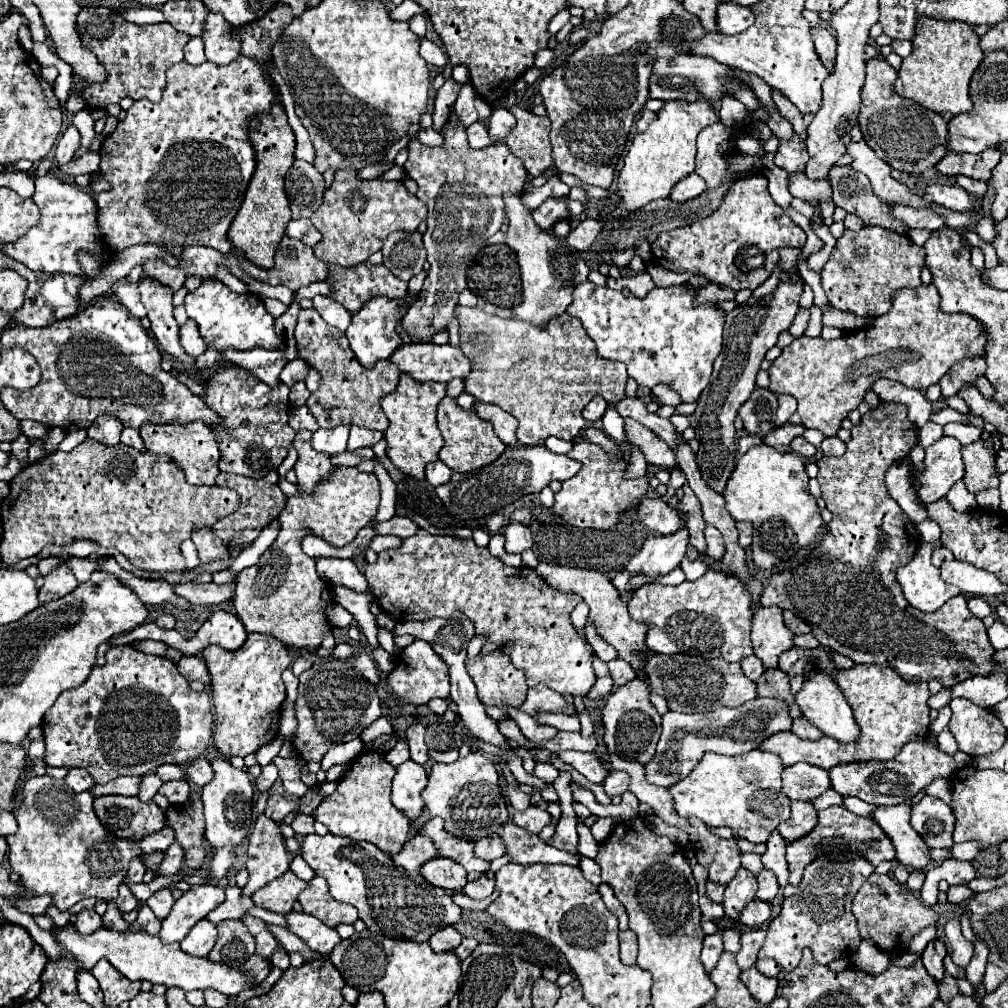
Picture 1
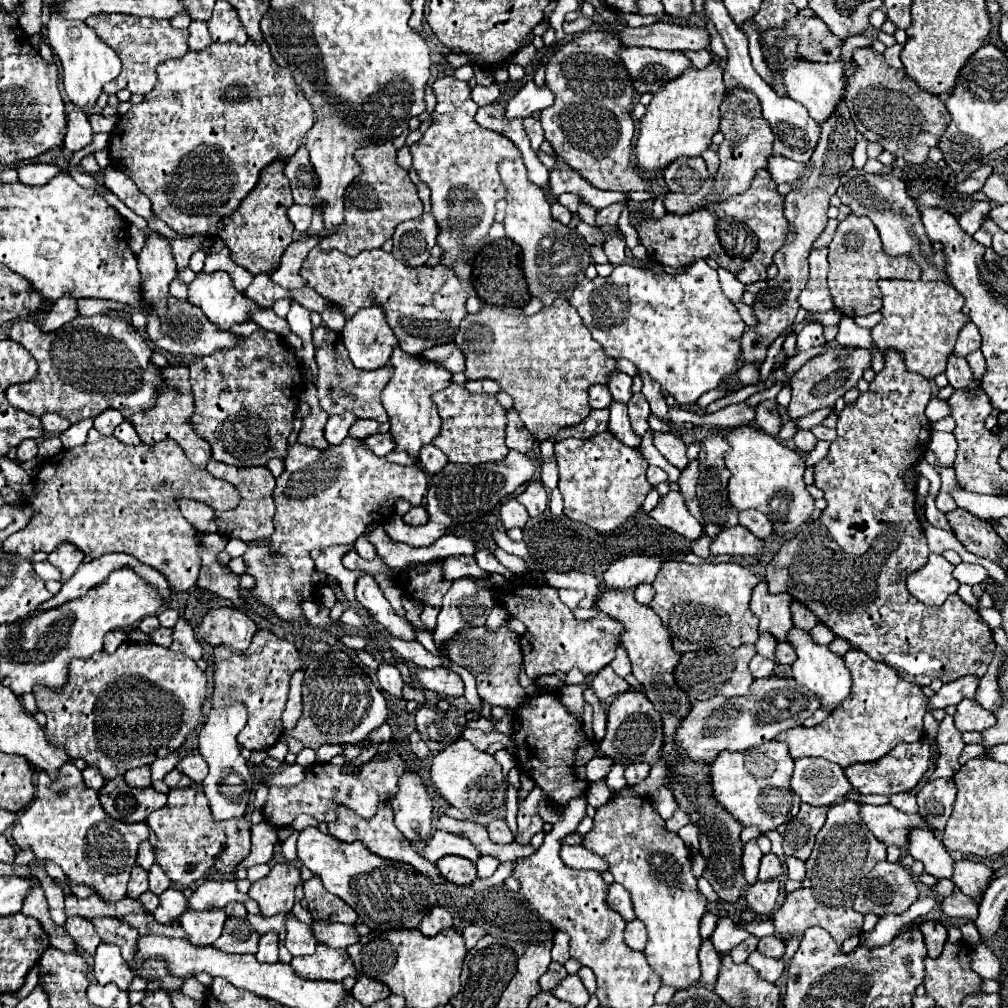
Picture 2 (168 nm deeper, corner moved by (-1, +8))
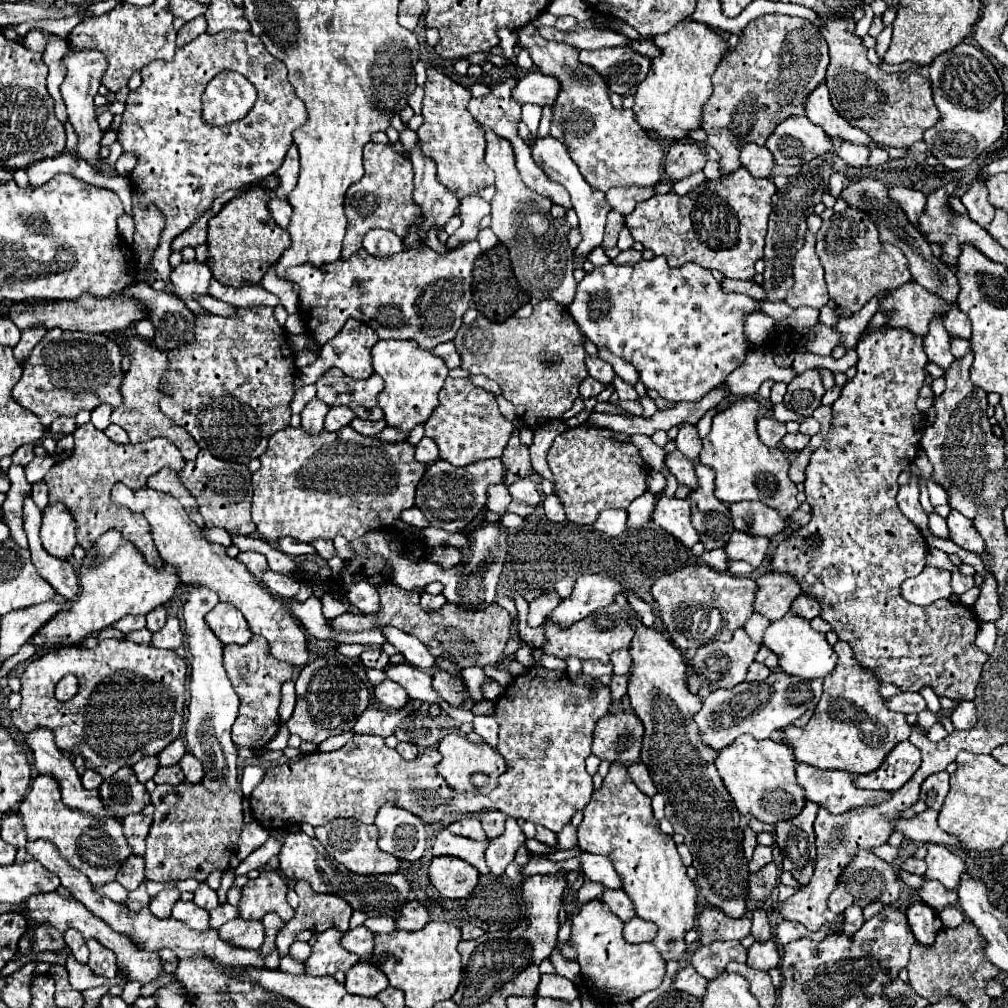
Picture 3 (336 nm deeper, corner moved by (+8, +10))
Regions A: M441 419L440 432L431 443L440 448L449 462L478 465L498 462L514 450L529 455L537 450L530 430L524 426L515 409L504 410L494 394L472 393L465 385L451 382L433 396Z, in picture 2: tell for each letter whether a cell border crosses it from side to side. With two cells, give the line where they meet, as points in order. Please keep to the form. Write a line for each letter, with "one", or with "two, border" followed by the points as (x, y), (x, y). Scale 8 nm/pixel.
A: two, border (507, 411), (504, 443), (509, 450)

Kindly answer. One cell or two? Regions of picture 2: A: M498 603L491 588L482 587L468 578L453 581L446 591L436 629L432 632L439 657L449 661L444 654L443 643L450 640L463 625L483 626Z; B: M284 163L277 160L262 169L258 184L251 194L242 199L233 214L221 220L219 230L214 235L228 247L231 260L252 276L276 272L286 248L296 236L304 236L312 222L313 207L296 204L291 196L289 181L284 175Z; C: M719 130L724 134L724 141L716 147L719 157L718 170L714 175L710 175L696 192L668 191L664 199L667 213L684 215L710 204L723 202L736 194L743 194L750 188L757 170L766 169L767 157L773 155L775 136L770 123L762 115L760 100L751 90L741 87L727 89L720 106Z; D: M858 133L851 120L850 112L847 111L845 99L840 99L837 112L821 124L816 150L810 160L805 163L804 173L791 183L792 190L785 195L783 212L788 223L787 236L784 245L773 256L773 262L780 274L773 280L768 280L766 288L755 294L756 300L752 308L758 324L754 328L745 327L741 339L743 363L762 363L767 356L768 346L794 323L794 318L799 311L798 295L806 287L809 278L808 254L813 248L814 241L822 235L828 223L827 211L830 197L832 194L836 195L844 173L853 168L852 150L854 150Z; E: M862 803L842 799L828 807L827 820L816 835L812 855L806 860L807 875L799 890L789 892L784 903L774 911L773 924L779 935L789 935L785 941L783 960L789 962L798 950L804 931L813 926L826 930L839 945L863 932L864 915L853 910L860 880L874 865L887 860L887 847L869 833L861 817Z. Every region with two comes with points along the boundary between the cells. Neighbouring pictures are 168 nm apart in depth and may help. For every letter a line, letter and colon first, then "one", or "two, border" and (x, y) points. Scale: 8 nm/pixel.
A: one
B: two, border (294, 202), (287, 210), (286, 215), (296, 235)
C: one
D: one
E: one

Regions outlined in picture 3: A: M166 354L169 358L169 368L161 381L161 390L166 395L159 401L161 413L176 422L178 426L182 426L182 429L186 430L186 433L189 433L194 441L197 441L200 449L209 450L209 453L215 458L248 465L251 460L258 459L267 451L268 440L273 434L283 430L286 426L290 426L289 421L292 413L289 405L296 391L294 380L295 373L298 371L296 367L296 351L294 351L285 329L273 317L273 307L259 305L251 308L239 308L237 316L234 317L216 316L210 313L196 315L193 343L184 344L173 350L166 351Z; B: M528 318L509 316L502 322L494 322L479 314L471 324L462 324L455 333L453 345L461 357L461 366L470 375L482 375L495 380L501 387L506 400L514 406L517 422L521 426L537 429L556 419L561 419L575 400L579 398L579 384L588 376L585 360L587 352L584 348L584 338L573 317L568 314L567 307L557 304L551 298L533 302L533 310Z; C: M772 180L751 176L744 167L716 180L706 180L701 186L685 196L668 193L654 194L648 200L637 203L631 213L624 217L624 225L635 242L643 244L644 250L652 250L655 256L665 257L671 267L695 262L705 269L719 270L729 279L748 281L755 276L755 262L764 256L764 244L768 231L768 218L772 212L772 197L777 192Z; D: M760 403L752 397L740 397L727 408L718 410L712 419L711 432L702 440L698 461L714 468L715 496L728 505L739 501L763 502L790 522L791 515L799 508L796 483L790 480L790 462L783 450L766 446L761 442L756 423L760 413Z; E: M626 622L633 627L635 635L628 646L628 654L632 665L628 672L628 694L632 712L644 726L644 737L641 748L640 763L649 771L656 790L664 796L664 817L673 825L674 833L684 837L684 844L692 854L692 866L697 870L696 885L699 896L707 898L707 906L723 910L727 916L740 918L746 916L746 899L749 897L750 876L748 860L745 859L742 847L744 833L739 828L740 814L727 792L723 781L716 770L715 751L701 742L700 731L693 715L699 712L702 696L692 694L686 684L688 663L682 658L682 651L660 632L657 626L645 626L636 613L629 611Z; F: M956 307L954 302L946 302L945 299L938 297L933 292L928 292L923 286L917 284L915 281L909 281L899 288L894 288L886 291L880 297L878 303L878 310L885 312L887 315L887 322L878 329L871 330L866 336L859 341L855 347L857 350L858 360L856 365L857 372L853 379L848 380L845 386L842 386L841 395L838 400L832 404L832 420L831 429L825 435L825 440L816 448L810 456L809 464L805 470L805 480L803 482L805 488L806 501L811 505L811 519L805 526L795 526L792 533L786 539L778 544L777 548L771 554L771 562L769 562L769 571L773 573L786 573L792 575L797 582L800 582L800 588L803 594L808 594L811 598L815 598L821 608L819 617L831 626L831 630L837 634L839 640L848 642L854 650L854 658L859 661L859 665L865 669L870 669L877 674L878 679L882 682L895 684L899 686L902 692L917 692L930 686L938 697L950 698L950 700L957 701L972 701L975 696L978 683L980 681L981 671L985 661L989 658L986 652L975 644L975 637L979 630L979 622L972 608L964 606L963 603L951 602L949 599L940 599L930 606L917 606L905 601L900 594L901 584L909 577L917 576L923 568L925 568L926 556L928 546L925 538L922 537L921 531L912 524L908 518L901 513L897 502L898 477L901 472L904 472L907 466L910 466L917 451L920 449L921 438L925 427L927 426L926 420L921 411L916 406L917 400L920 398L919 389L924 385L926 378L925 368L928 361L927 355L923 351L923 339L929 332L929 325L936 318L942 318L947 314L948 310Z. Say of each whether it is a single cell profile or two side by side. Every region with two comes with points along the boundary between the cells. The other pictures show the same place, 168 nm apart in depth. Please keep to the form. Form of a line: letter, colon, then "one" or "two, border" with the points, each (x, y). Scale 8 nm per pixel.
A: one
B: one
C: one
D: one
E: one
F: two, border (884, 325), (906, 328), (922, 339)

